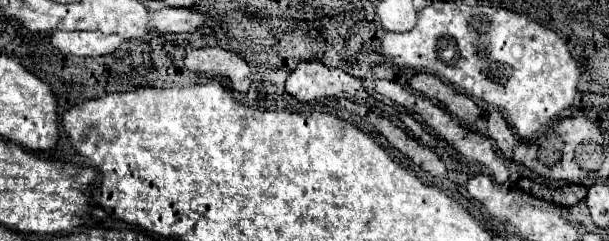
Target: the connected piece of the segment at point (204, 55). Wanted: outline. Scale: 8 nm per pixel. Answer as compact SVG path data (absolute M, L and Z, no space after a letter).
M206 46L200 50L190 50L184 58L184 66L192 72L222 74L232 82L232 88L242 94L250 90L254 76L256 76L254 66L248 66L244 58L220 46Z

